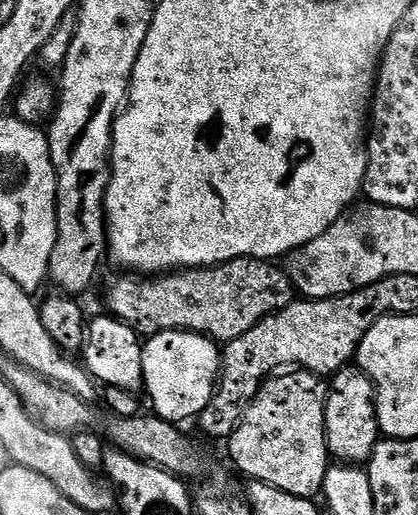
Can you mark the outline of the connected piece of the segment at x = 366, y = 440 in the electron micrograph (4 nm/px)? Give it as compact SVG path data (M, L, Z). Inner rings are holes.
M355 363L333 372L326 398L326 446L333 461L353 466L367 465L372 451L382 439L376 413L376 388L372 379Z

